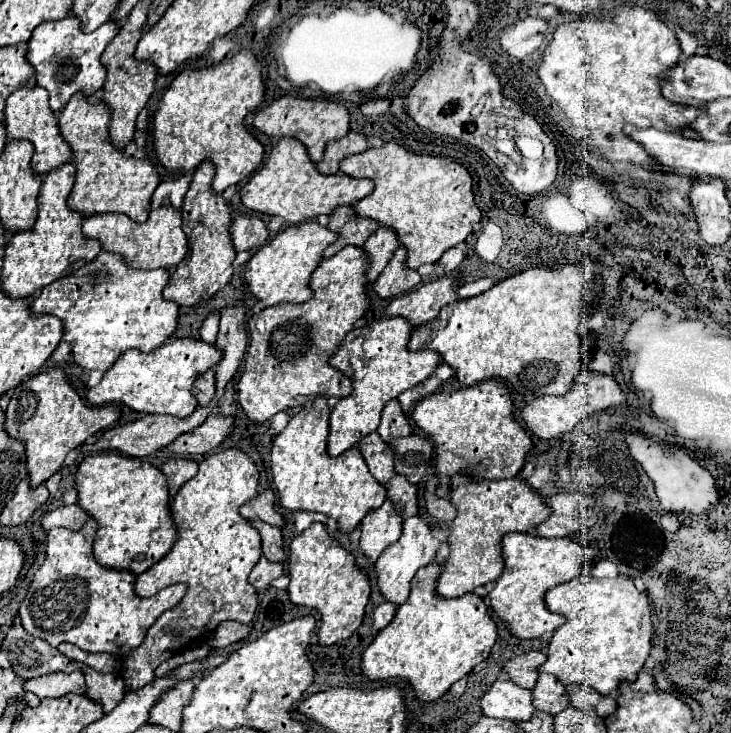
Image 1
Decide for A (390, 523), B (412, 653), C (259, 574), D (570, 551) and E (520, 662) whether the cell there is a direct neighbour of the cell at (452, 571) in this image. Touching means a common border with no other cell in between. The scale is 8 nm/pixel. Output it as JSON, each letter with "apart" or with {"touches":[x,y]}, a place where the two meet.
{"A":"apart","B":{"touches":[446,598]},"C":"apart","D":{"touches":[500,548]},"E":"apart"}

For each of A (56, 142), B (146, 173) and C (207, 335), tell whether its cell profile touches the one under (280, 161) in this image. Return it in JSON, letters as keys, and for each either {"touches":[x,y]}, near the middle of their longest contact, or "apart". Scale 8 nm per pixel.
{"A":"apart","B":"apart","C":"apart"}

